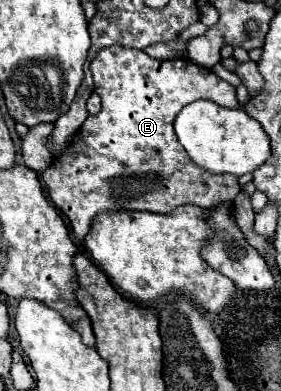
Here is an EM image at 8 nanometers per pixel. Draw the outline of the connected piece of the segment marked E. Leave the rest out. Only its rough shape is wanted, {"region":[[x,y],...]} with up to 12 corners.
{"region":[[104,47],[102,111],[42,173],[82,241],[106,211],[232,203],[174,133],[190,101],[240,107],[188,57]]}

